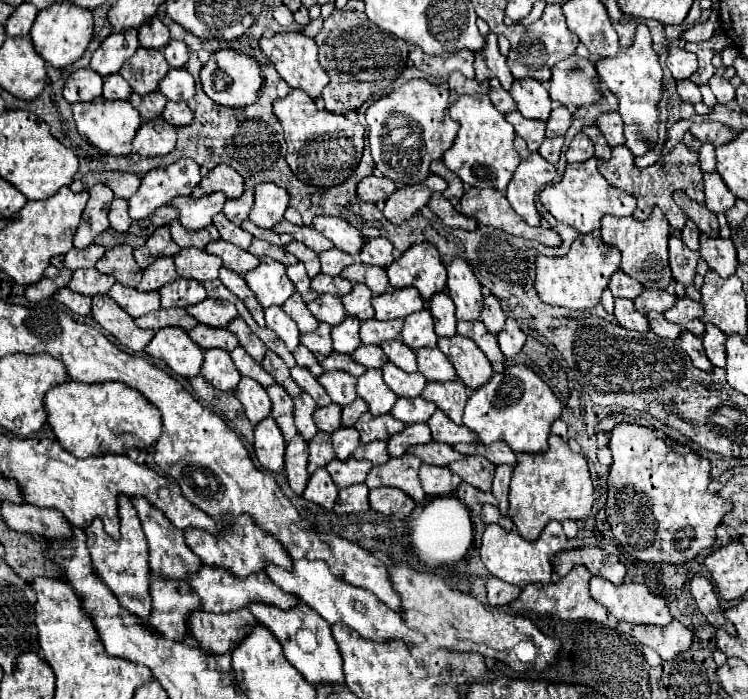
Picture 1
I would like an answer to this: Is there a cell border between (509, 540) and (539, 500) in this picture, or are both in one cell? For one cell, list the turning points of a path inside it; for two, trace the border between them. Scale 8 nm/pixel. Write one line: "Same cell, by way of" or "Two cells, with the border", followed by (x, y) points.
Two cells, with the border (514, 529), (518, 530), (518, 533), (524, 539), (534, 540), (538, 539), (540, 533), (549, 522), (562, 522)

